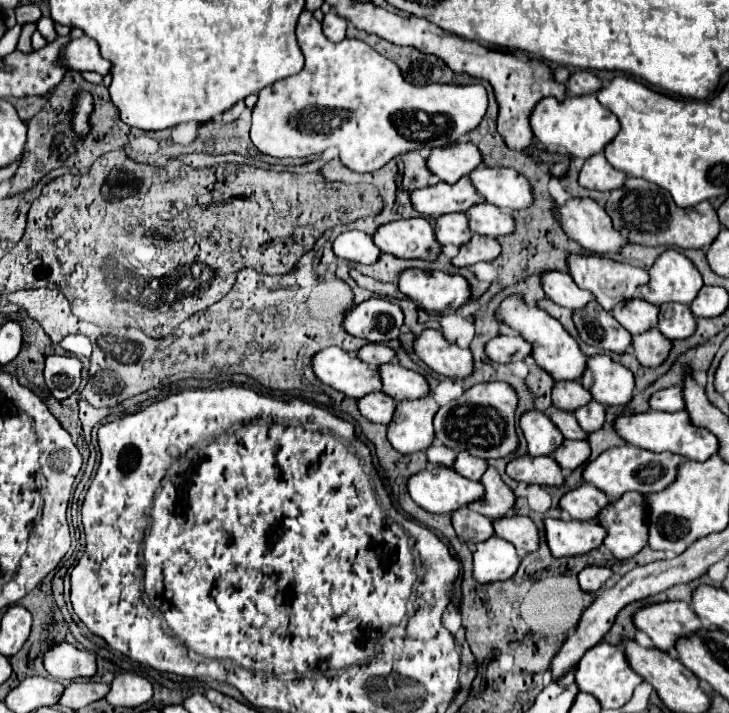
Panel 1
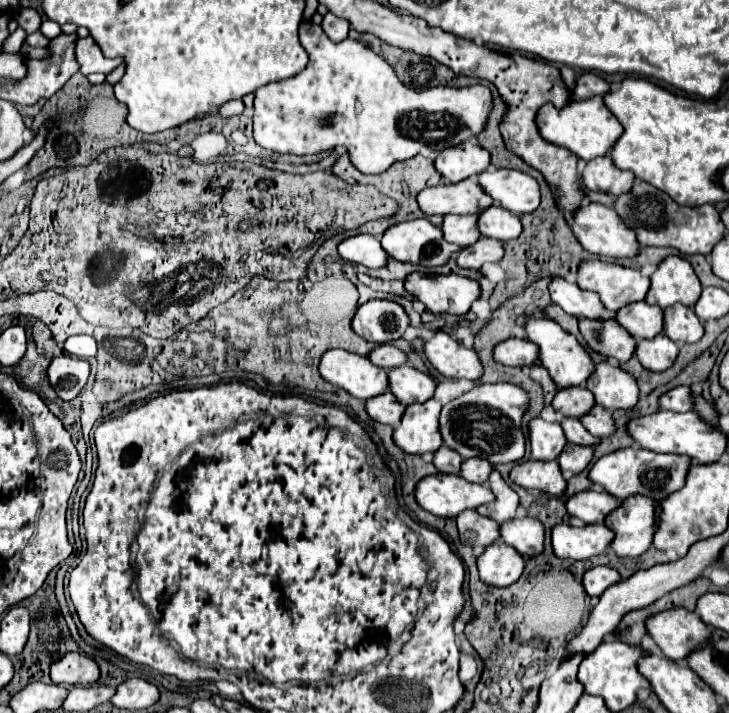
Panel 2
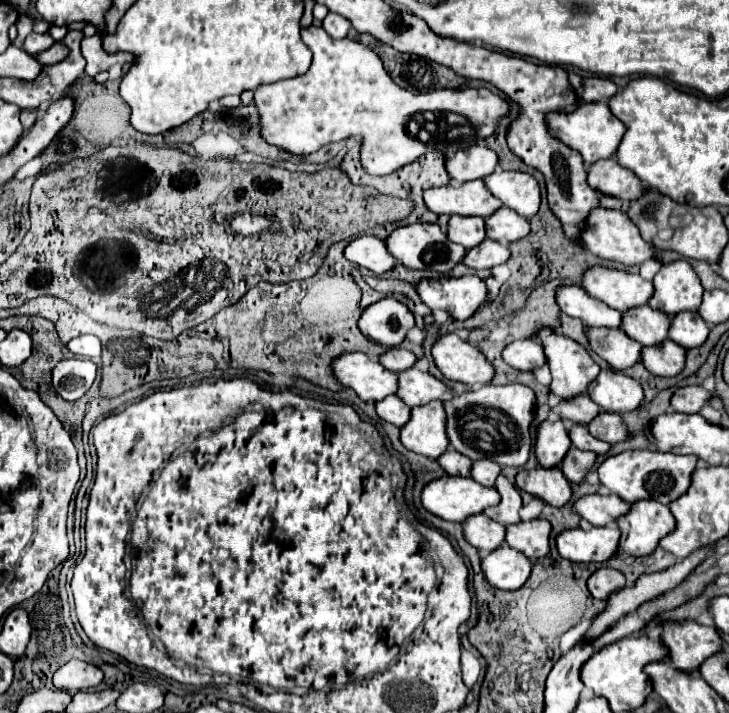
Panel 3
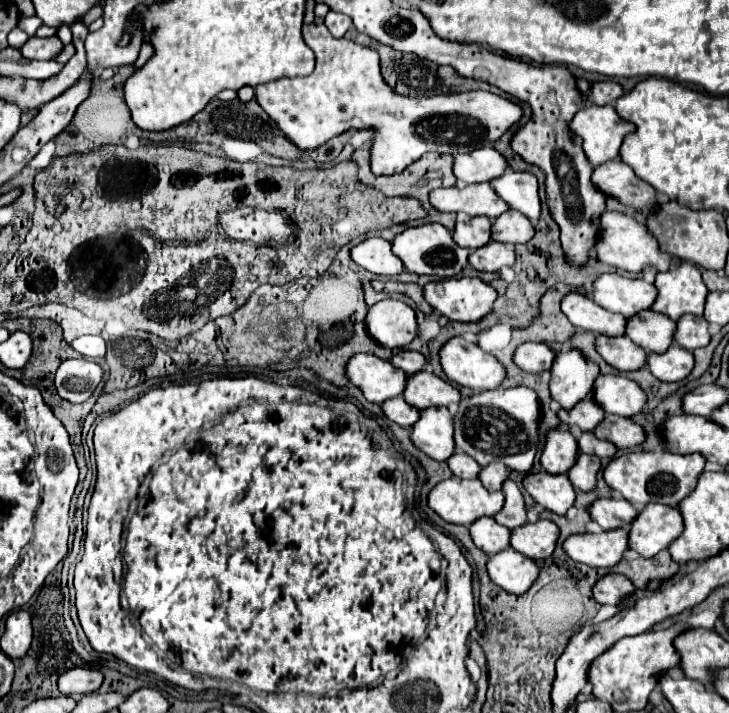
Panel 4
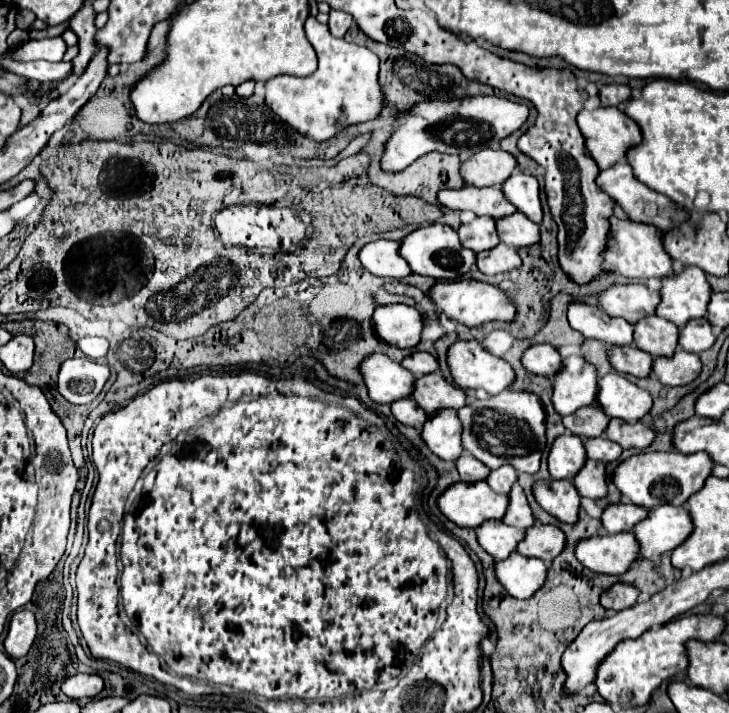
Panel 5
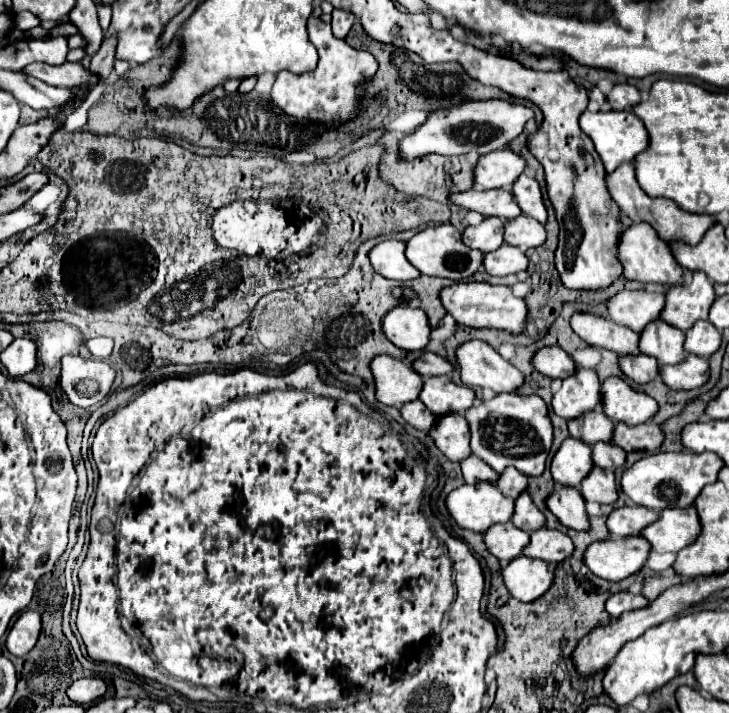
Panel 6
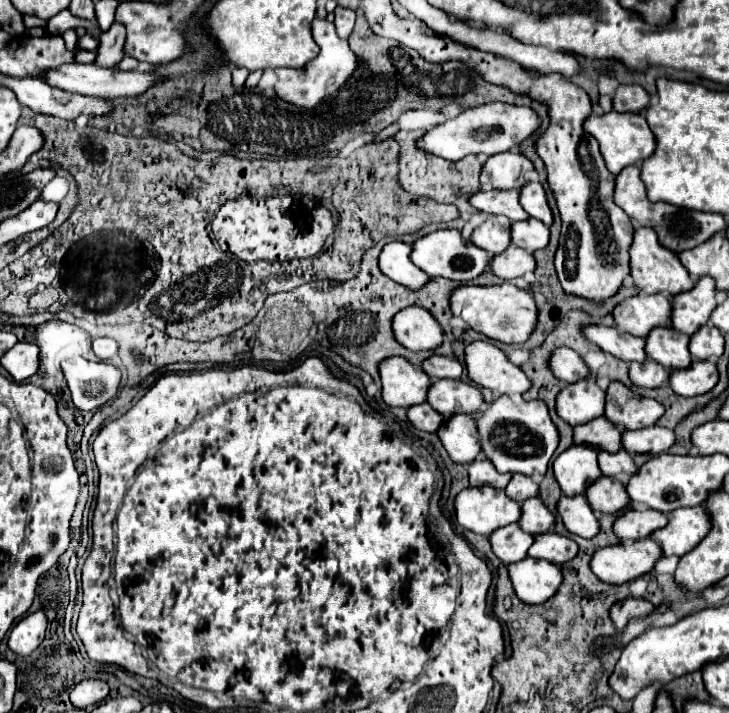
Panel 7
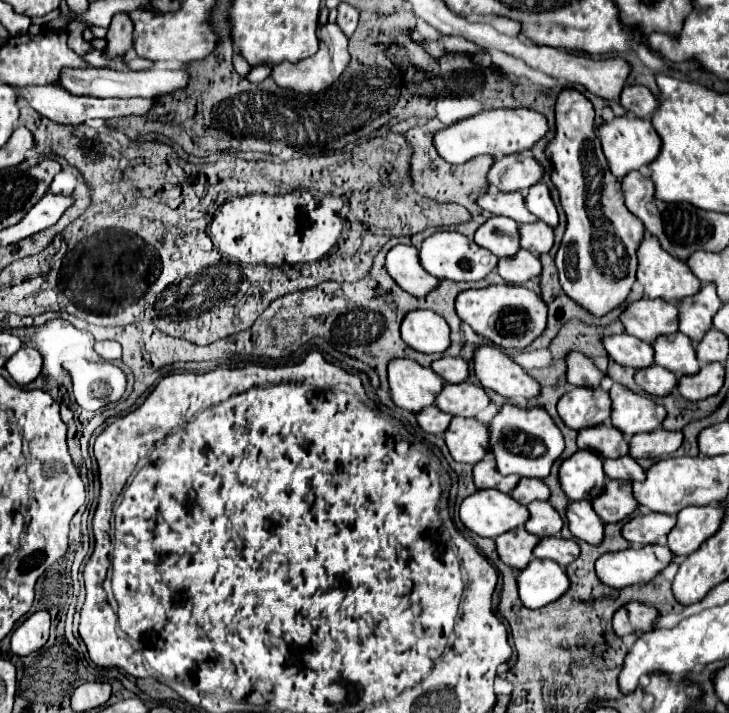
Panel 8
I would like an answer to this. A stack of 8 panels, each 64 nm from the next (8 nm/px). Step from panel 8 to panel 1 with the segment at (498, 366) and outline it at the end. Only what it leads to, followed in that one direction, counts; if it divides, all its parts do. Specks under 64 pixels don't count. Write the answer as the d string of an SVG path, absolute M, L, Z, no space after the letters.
M424 330L414 342L416 354L438 374L448 378L466 378L474 372L470 350L448 342L440 330Z

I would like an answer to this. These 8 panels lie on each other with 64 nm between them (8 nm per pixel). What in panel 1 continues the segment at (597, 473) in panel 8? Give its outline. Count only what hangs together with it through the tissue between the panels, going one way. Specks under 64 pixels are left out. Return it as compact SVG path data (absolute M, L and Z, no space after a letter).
M538 410L526 412L520 420L520 426L526 436L530 456L550 456L564 442L558 426Z

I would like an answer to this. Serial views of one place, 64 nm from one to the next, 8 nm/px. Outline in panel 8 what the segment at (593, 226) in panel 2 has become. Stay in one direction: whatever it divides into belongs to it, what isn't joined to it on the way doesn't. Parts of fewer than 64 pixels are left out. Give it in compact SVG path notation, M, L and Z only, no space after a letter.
M646 234L644 244L640 244L638 256L640 256L640 268L638 268L636 276L638 276L638 282L644 286L644 292L646 292L648 298L662 298L666 302L680 302L688 296L698 294L702 284L692 274L688 264L682 262L682 260L674 260L674 256L670 256L654 236Z

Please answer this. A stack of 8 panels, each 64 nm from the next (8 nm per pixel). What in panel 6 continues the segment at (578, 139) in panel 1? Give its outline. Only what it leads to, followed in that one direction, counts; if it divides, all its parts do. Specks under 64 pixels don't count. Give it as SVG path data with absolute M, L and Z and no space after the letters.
M586 110L580 116L580 128L592 138L596 152L600 154L606 172L614 172L622 162L634 162L634 158L648 148L648 130L644 122L630 110L616 112L616 110L600 110L600 112L590 112Z

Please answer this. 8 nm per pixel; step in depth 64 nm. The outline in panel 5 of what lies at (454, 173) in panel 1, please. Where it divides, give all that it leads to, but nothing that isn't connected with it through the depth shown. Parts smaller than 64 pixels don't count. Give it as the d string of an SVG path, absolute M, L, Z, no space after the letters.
M490 148L484 152L476 152L468 162L464 162L464 180L470 186L500 186L508 180L508 176L518 168L516 158L510 152L500 148Z

